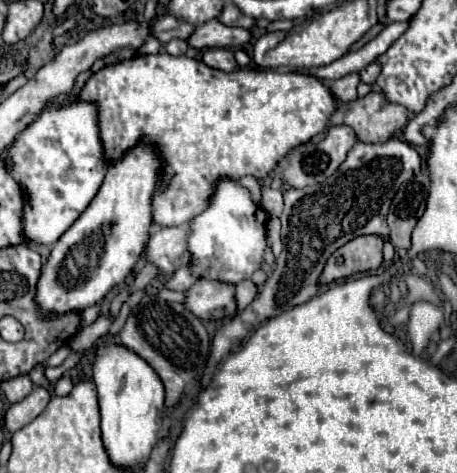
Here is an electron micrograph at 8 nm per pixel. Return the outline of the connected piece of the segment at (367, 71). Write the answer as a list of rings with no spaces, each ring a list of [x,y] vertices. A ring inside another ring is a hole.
[[[373,63],[373,65],[369,65],[369,67],[365,67],[359,75],[361,75],[361,81],[363,83],[367,83],[367,85],[371,85],[373,87],[373,91],[377,91],[377,85],[375,85],[375,79],[377,79],[377,75],[381,73],[381,67],[377,65],[377,63]]]

